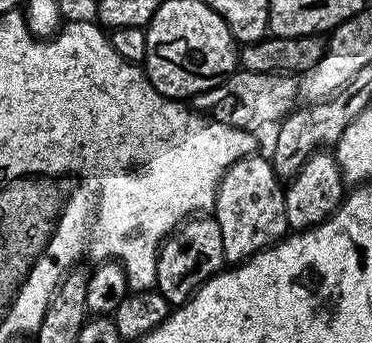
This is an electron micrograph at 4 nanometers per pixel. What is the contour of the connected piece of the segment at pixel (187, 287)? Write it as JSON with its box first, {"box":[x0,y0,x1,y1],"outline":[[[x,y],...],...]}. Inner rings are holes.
{"box":[155,217,226,305],"outline":[[[190,217],[161,245],[161,251],[157,254],[155,289],[163,293],[171,305],[186,303],[208,279],[218,275],[226,263],[223,233],[219,233],[216,218]]]}

